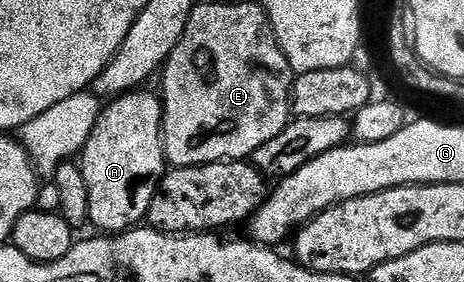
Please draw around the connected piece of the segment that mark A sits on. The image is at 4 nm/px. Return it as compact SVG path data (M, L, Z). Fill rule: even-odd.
M148 89L115 96L101 110L94 133L90 133L90 141L86 141L78 156L88 190L88 223L91 226L101 227L104 233L119 233L147 220L156 186L166 174L164 142L160 140L162 119L161 96L151 95Z

